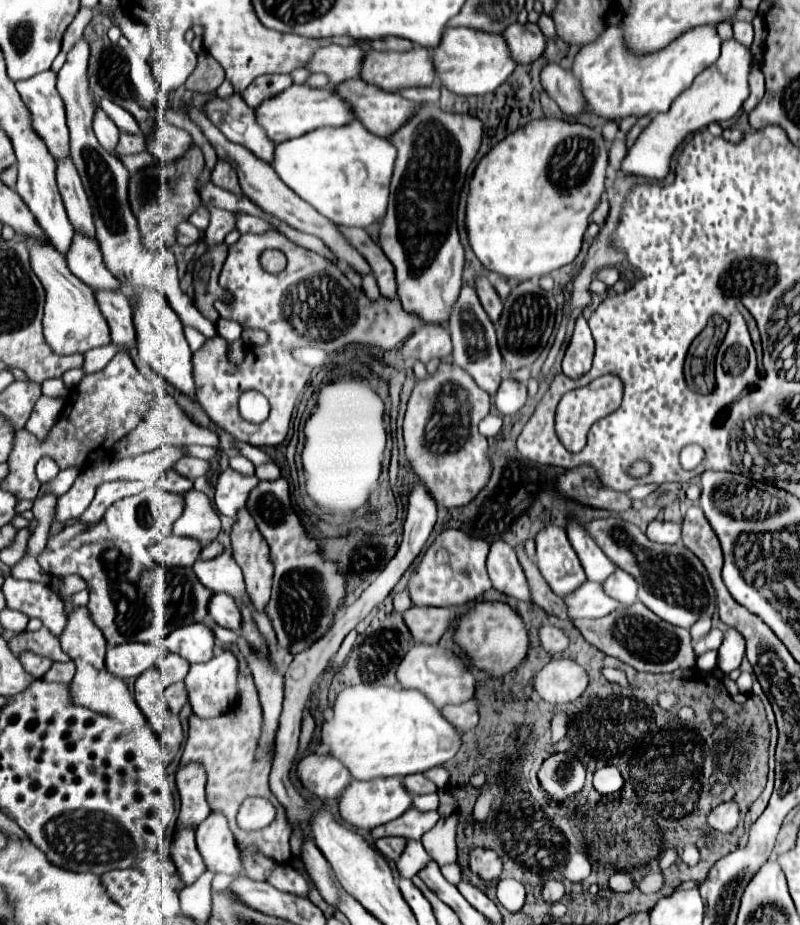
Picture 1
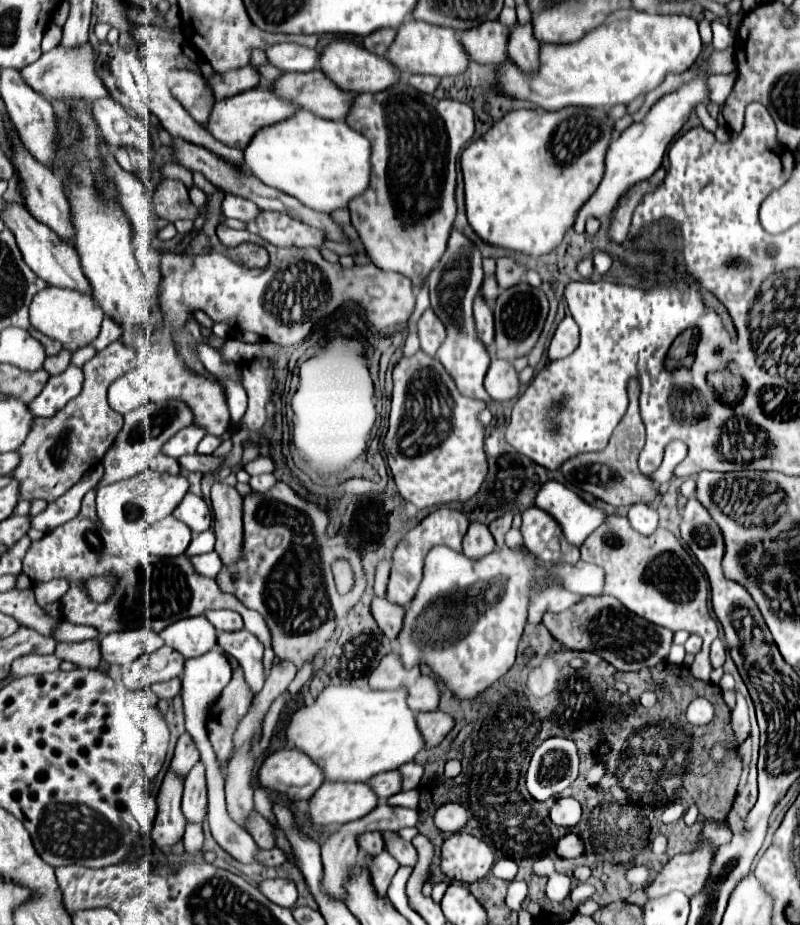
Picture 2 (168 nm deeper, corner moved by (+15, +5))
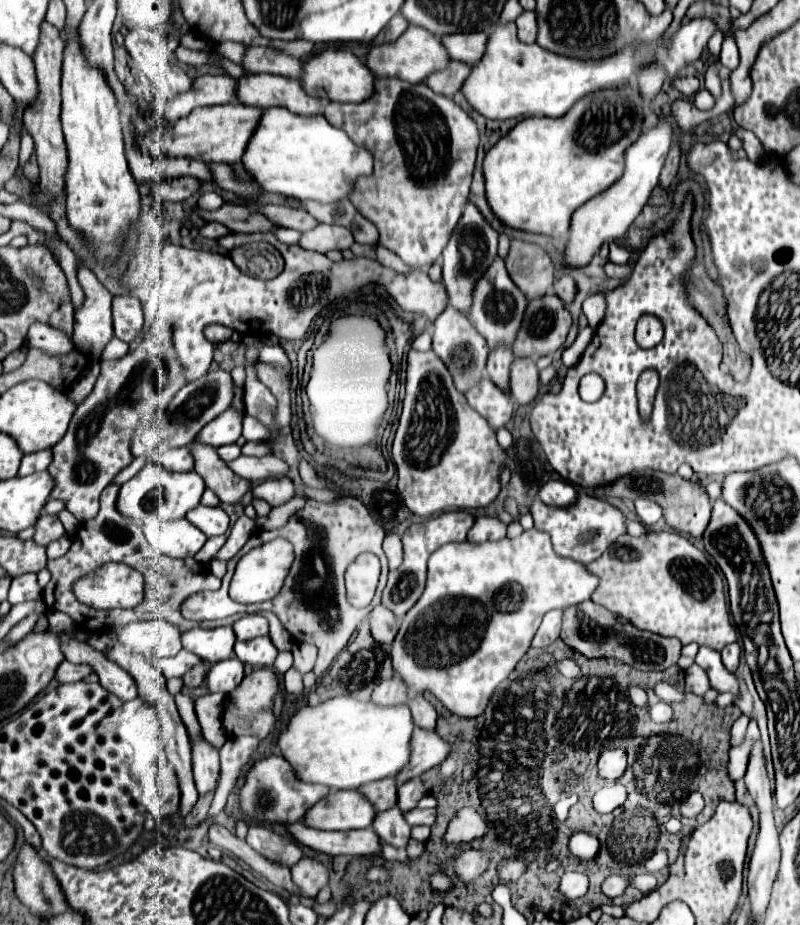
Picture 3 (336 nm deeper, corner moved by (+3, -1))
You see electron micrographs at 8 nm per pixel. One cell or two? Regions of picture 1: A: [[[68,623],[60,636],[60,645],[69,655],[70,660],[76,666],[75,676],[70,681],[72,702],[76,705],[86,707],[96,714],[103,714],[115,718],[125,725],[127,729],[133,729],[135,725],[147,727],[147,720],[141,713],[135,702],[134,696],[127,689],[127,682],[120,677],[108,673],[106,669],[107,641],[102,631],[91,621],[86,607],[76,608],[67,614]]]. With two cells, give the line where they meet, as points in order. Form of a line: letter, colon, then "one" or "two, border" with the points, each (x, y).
A: one

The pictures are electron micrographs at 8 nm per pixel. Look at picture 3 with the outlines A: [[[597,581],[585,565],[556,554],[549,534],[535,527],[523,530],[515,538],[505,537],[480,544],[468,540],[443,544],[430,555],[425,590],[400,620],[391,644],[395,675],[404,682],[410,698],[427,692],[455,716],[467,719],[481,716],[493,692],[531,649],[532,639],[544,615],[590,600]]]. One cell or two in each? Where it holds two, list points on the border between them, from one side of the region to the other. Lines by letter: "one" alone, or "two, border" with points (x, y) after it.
A: one

